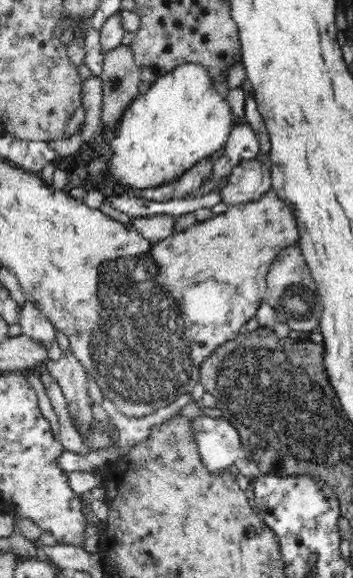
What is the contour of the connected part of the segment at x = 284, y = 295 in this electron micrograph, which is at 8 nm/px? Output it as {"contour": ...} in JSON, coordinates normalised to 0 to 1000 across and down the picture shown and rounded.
{"contour":[[[841,424],[805,429],[773,450],[754,478],[751,521],[779,536],[782,550],[830,573],[878,576],[901,569],[915,526],[864,446]]]}

